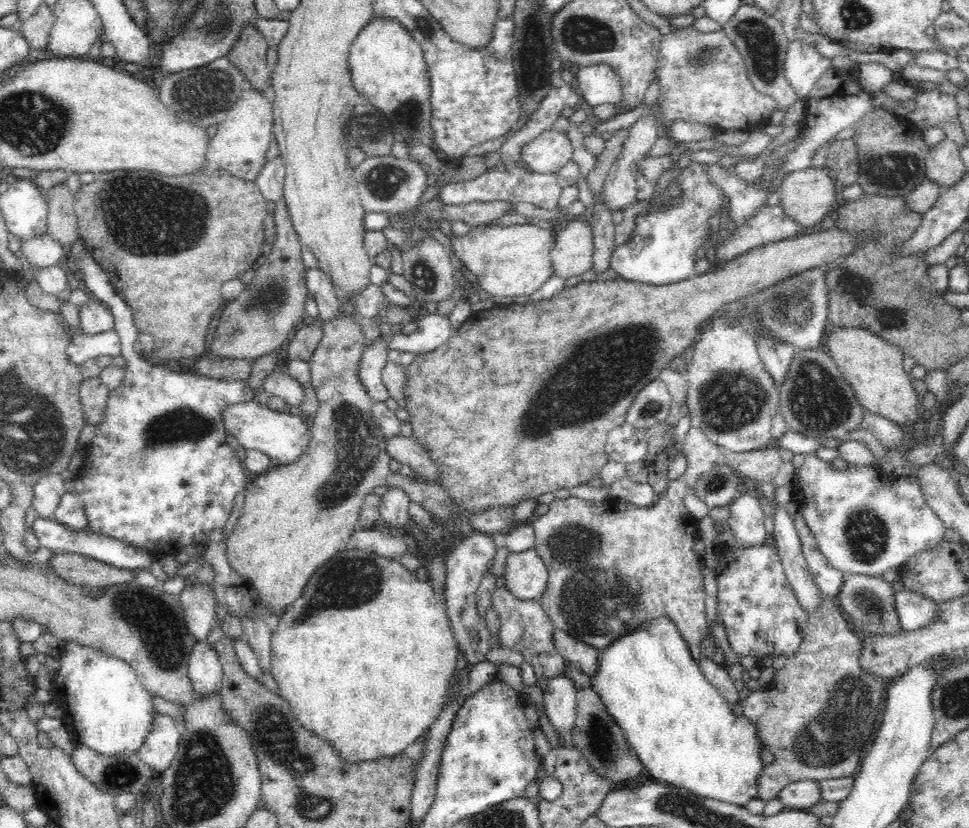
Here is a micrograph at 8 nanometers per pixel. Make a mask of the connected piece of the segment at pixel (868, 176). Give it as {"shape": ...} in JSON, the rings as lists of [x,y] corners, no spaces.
{"shape":[[[882,108],[867,112],[864,118],[854,126],[853,142],[857,146],[857,166],[860,168],[857,184],[864,188],[864,194],[888,197],[907,195],[916,185],[925,180],[925,156],[931,149],[920,134],[898,132],[898,118],[886,114]]]}

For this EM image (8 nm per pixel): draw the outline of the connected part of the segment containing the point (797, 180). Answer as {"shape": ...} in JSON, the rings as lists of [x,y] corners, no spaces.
{"shape":[[[810,167],[806,168],[806,170],[792,172],[782,183],[779,192],[781,210],[785,212],[788,218],[803,226],[806,231],[819,226],[822,218],[833,214],[834,209],[839,205],[836,196],[838,193],[836,193],[834,182],[823,167]]]}

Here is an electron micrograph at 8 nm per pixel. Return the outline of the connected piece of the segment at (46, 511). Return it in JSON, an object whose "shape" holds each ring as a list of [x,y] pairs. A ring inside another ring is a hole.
{"shape":[[[60,473],[42,476],[34,486],[31,506],[36,510],[37,517],[49,520],[54,517],[62,495],[67,491],[65,481]]]}

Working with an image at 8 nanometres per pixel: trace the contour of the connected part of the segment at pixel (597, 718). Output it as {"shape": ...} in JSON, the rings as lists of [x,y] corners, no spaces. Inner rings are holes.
{"shape":[[[592,687],[577,688],[577,711],[571,729],[573,745],[578,754],[587,760],[588,767],[597,776],[603,776],[609,782],[624,782],[628,778],[638,776],[644,770],[642,761],[638,762],[634,750],[630,750],[630,745],[626,742],[624,731],[620,725],[616,724],[610,711],[602,697],[592,689]]]}

